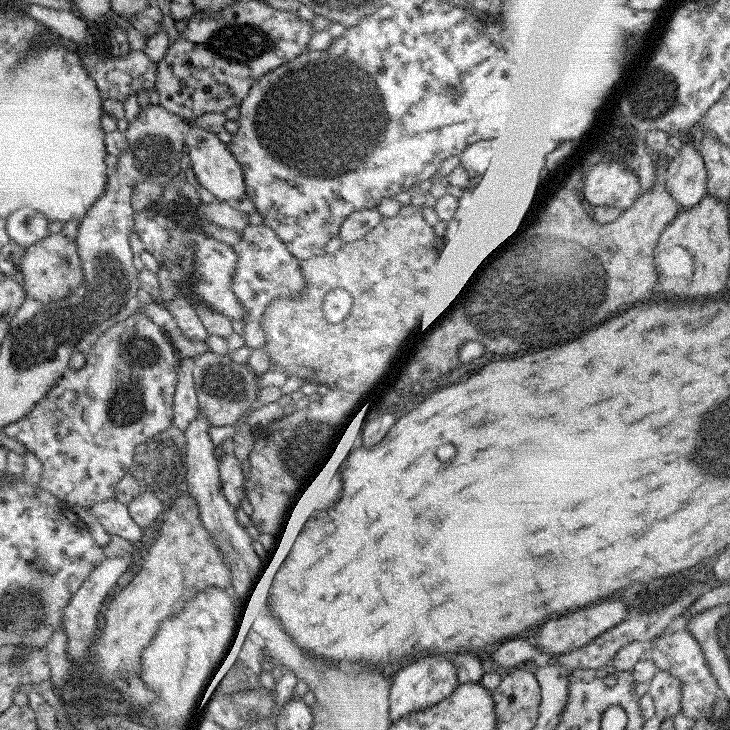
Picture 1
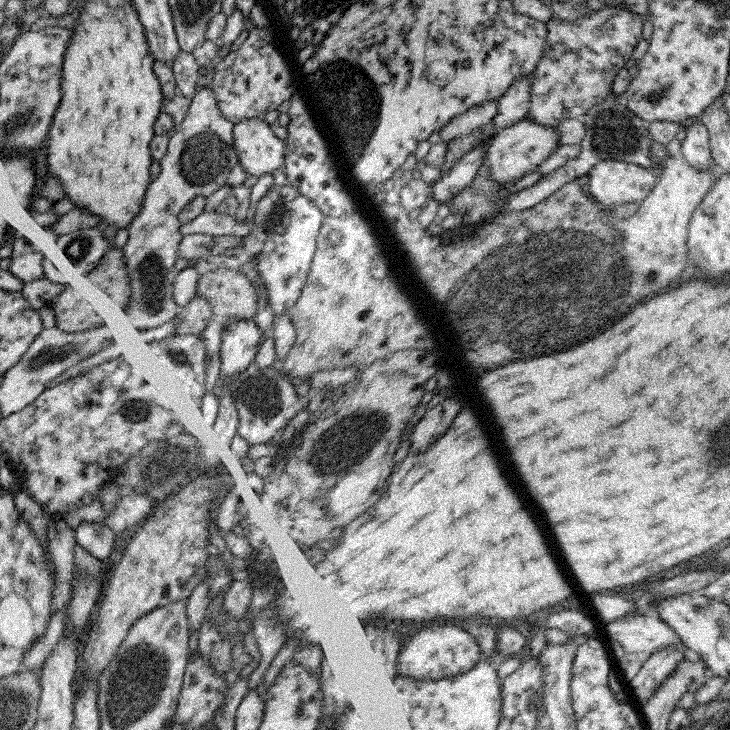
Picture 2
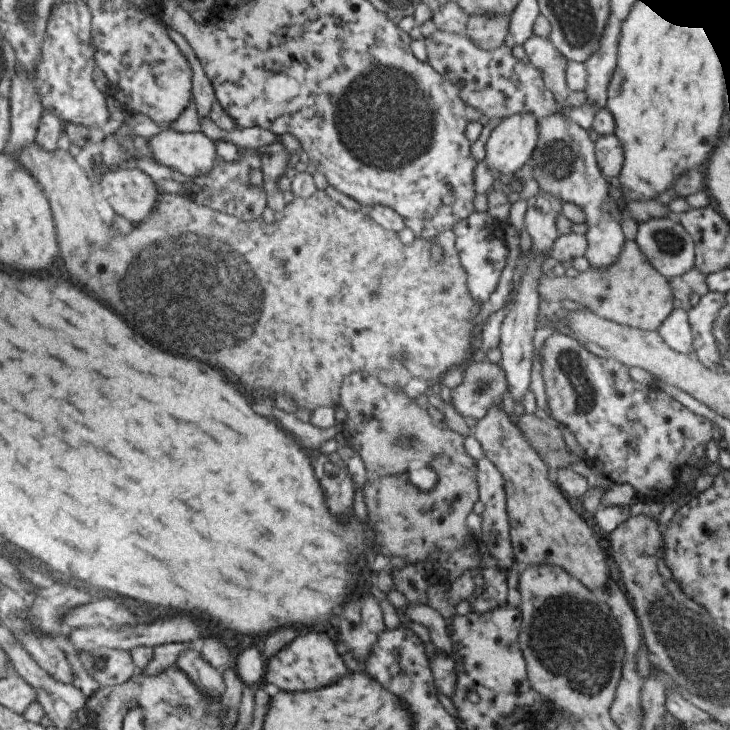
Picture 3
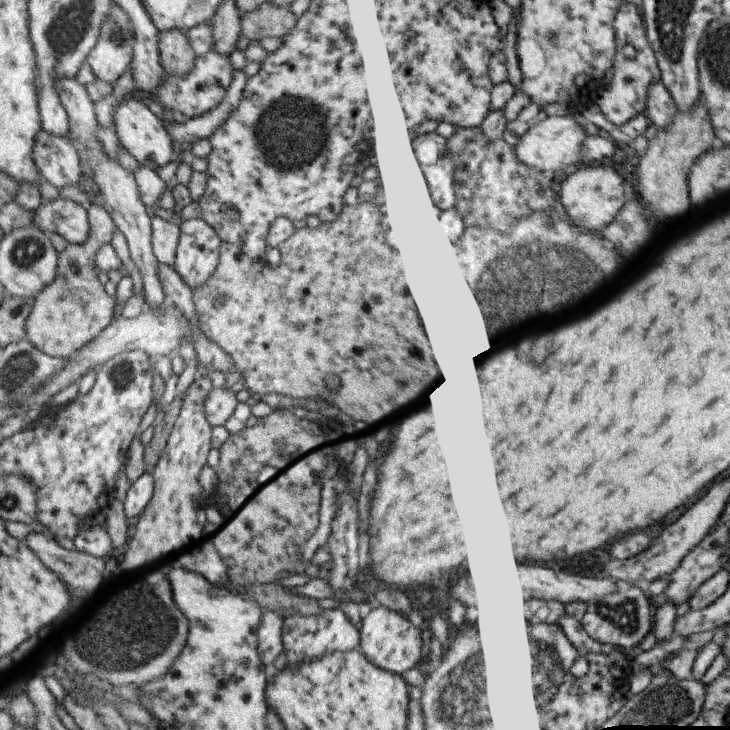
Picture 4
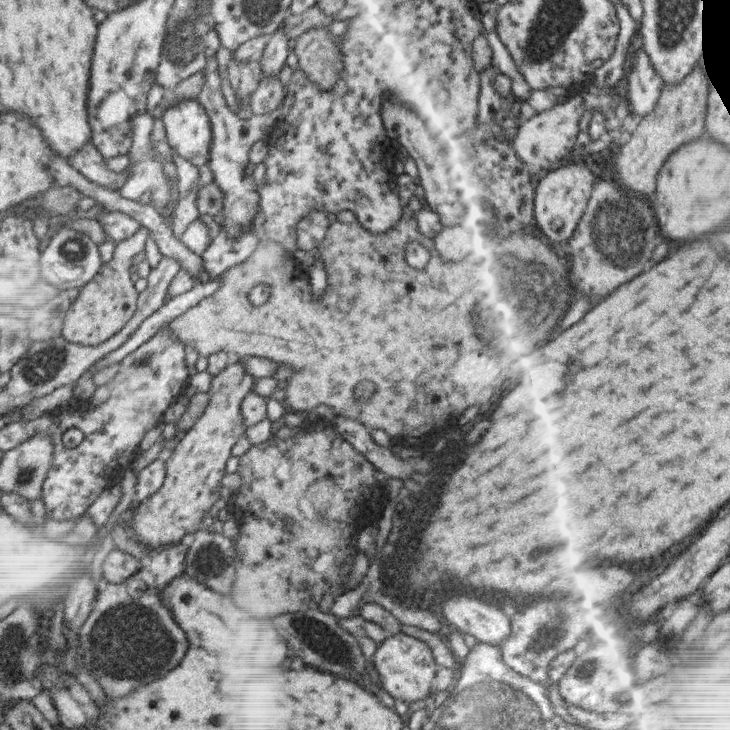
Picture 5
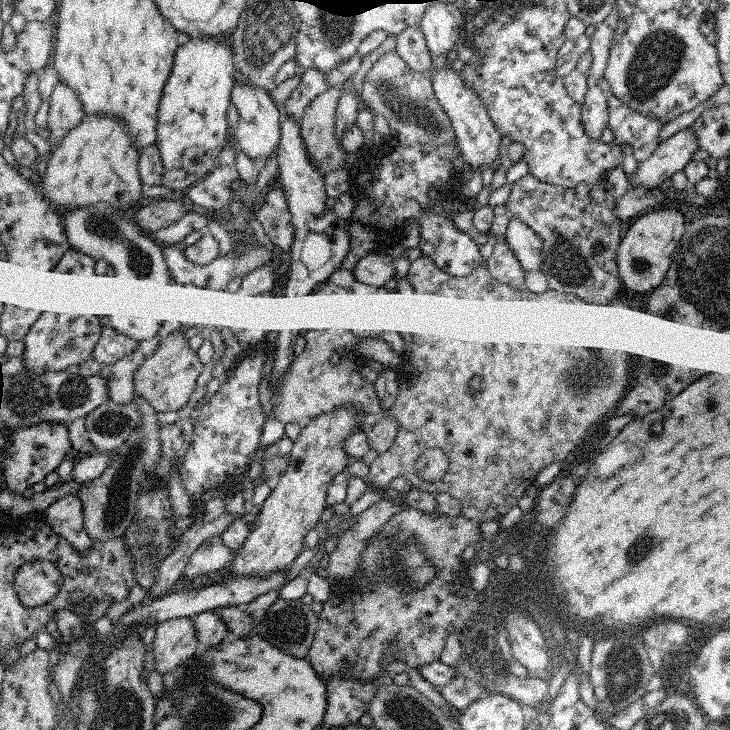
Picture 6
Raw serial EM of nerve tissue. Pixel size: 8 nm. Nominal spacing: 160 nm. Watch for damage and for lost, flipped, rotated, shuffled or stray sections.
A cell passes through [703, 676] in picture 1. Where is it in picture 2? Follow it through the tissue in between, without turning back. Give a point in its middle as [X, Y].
[644, 633]

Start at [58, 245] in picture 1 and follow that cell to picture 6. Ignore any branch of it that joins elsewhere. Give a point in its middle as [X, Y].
[167, 380]

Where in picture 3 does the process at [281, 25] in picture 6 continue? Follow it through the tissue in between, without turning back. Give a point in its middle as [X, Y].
[540, 54]

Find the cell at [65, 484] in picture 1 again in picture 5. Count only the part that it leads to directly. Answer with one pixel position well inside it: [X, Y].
[150, 381]

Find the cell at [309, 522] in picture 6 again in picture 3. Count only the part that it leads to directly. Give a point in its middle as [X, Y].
[543, 530]

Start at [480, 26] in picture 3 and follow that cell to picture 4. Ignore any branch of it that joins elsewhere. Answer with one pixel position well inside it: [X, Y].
[178, 52]

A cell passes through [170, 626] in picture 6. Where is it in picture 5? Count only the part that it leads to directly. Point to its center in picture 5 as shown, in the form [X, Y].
[84, 592]

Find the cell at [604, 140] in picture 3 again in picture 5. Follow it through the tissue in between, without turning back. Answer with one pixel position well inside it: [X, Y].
[91, 163]

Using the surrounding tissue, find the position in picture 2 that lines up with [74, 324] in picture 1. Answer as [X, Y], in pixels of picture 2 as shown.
[84, 340]

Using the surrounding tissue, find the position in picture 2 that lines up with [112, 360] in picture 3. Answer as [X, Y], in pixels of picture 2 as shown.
[622, 361]

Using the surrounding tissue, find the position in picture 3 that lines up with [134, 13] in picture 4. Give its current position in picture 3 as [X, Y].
[519, 16]

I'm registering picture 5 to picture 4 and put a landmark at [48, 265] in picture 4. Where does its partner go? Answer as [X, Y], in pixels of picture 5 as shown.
[84, 264]

